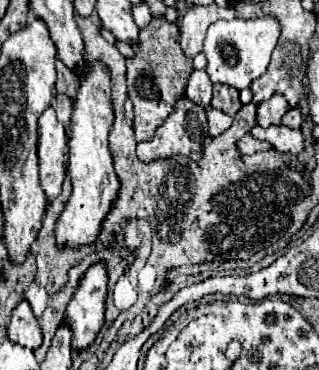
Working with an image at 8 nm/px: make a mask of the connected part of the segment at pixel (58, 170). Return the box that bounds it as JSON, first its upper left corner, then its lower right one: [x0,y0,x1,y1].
[38,108,66,200]

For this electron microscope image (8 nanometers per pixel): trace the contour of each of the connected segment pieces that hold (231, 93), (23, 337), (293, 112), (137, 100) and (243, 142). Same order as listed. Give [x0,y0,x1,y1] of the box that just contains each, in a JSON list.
[[212,84,242,116],[8,300,42,350],[282,108,302,128],[126,18,192,142],[238,134,272,154]]

